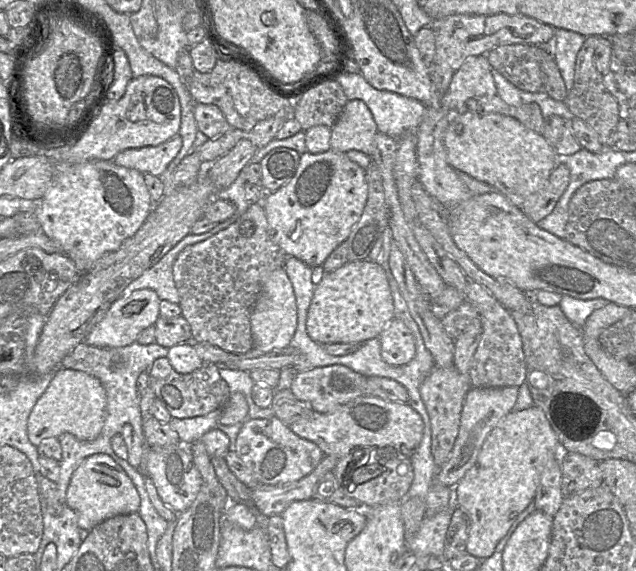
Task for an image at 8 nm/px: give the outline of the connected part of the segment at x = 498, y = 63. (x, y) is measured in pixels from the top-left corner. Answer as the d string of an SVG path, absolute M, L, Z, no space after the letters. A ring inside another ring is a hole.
M529 44L502 45L486 56L491 66L518 89L536 93L542 91L540 64L535 56L539 46Z

